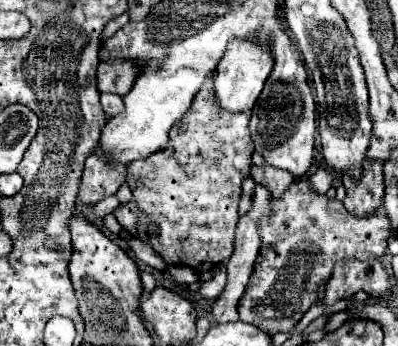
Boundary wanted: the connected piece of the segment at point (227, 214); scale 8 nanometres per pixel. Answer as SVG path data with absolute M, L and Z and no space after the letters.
M204 84L194 98L190 112L186 112L186 116L170 130L166 150L128 164L126 184L132 188L134 182L134 190L132 200L114 210L120 226L130 232L130 236L134 234L136 238L148 242L168 264L184 264L194 268L198 274L228 260L234 252L234 230L238 224L238 204L242 192L240 186L250 172L250 156L254 152L248 122L250 112L240 112L238 116L214 116L214 108L210 108L210 84Z

